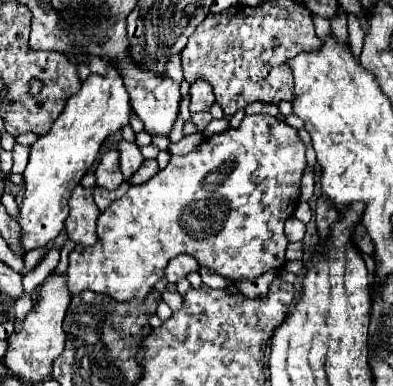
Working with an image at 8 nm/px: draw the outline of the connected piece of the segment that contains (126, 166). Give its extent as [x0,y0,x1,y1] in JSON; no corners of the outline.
[120,141,144,181]

